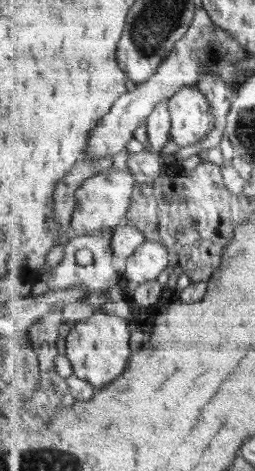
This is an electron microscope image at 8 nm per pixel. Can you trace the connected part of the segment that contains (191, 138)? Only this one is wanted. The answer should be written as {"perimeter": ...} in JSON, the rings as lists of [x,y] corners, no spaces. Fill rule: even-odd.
{"perimeter":[[[199,86],[182,87],[168,104],[172,120],[171,138],[179,147],[199,143],[211,129],[218,128],[211,104]]]}

